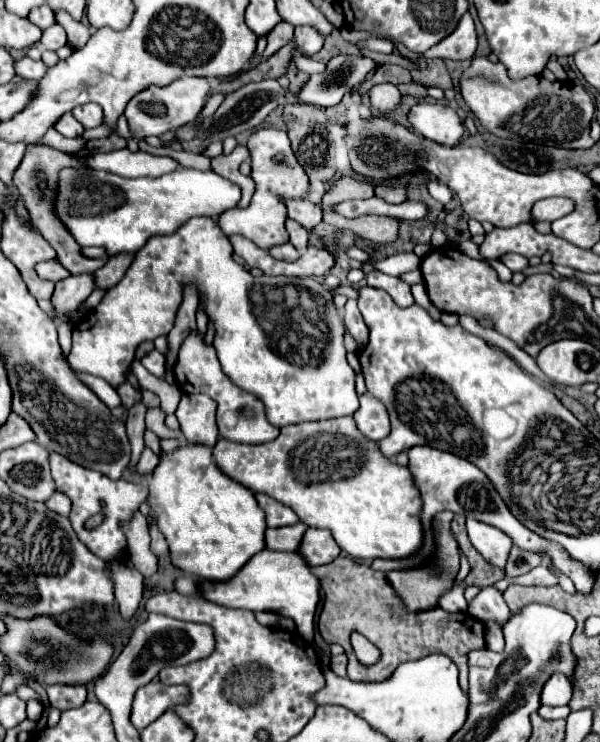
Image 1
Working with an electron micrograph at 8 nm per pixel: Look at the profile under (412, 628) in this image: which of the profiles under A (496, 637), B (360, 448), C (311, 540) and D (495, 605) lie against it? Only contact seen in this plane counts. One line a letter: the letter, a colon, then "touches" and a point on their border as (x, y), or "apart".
A: touches (484, 634)
B: touches (355, 558)
C: touches (325, 563)
D: touches (475, 618)

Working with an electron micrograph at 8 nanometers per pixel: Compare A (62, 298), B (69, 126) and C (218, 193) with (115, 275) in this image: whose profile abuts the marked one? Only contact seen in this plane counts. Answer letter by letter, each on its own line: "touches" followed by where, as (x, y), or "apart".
A: touches (93, 281)
B: apart
C: touches (120, 253)

